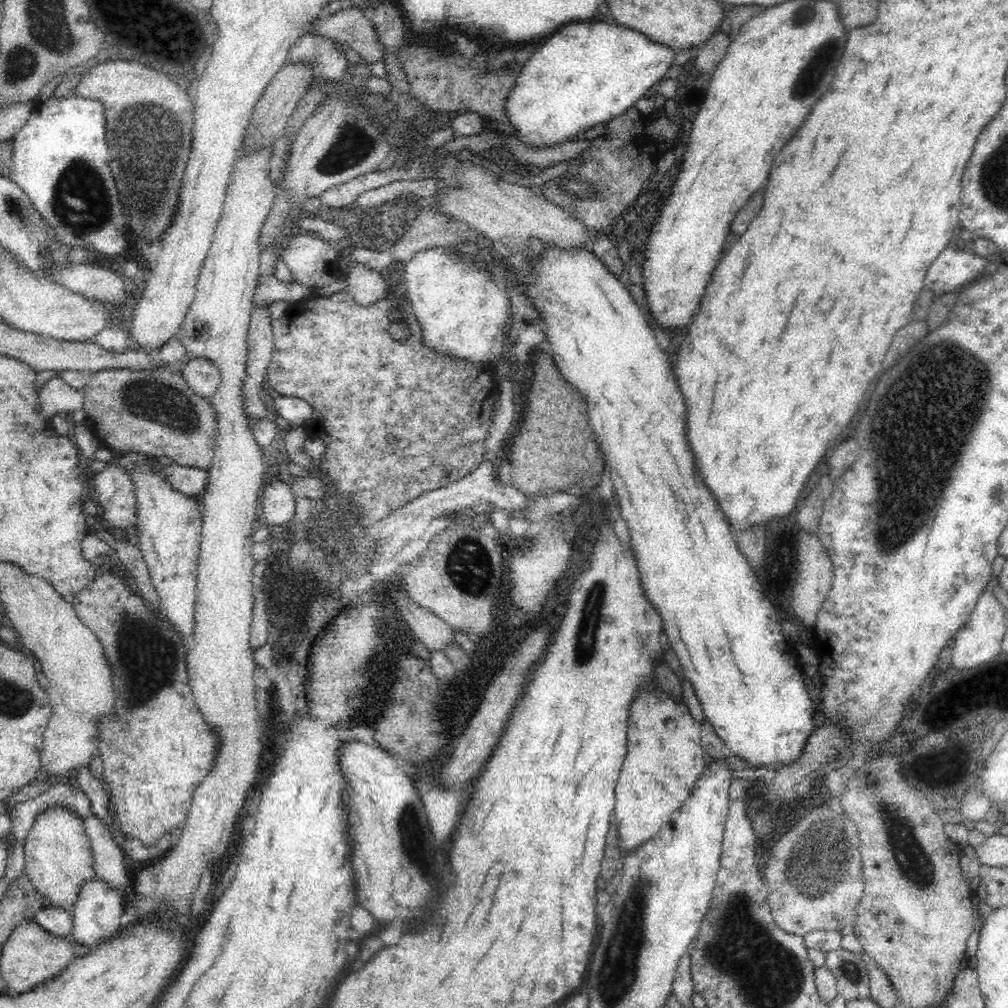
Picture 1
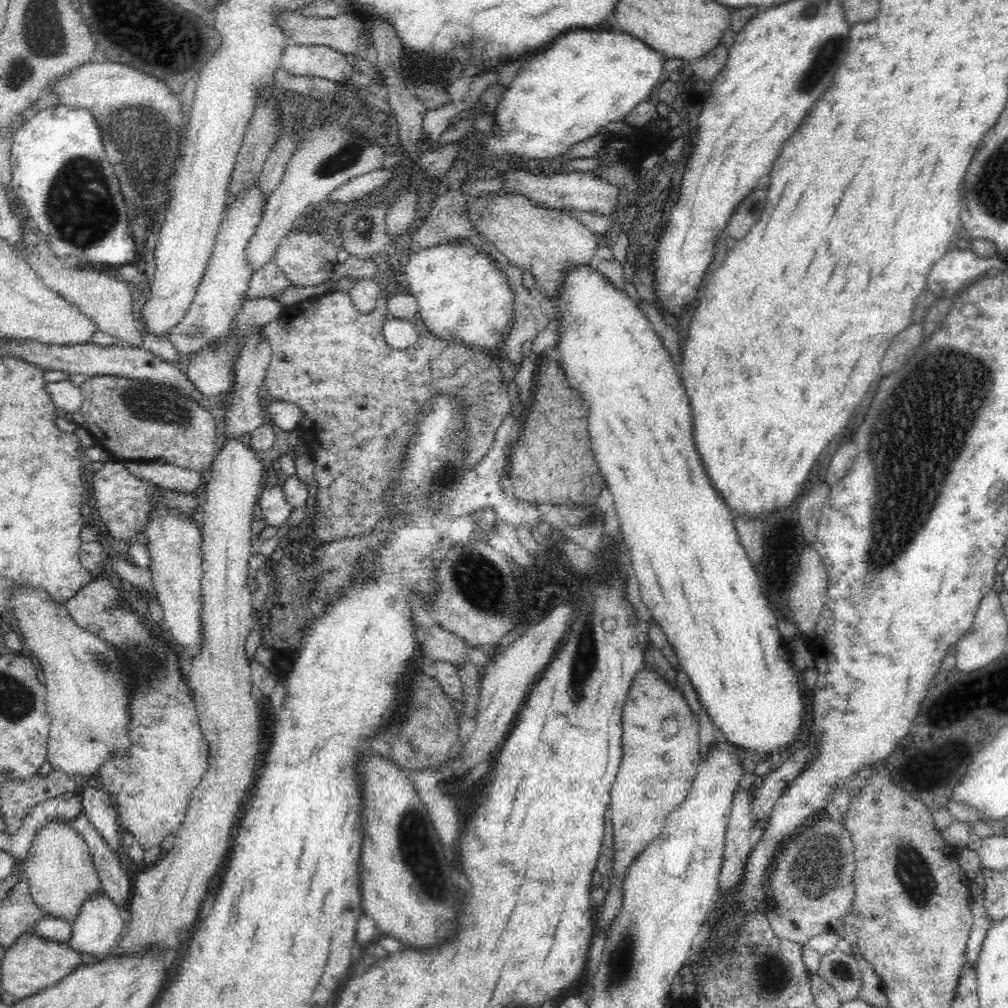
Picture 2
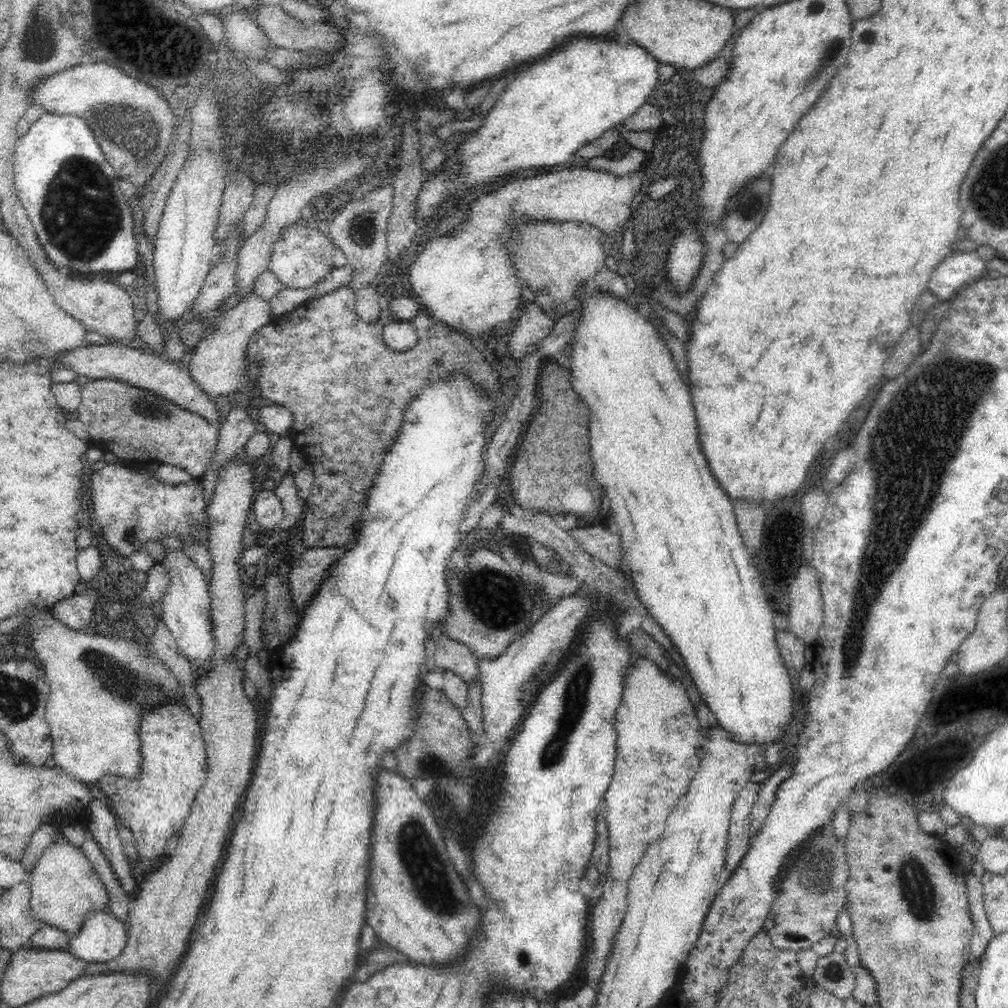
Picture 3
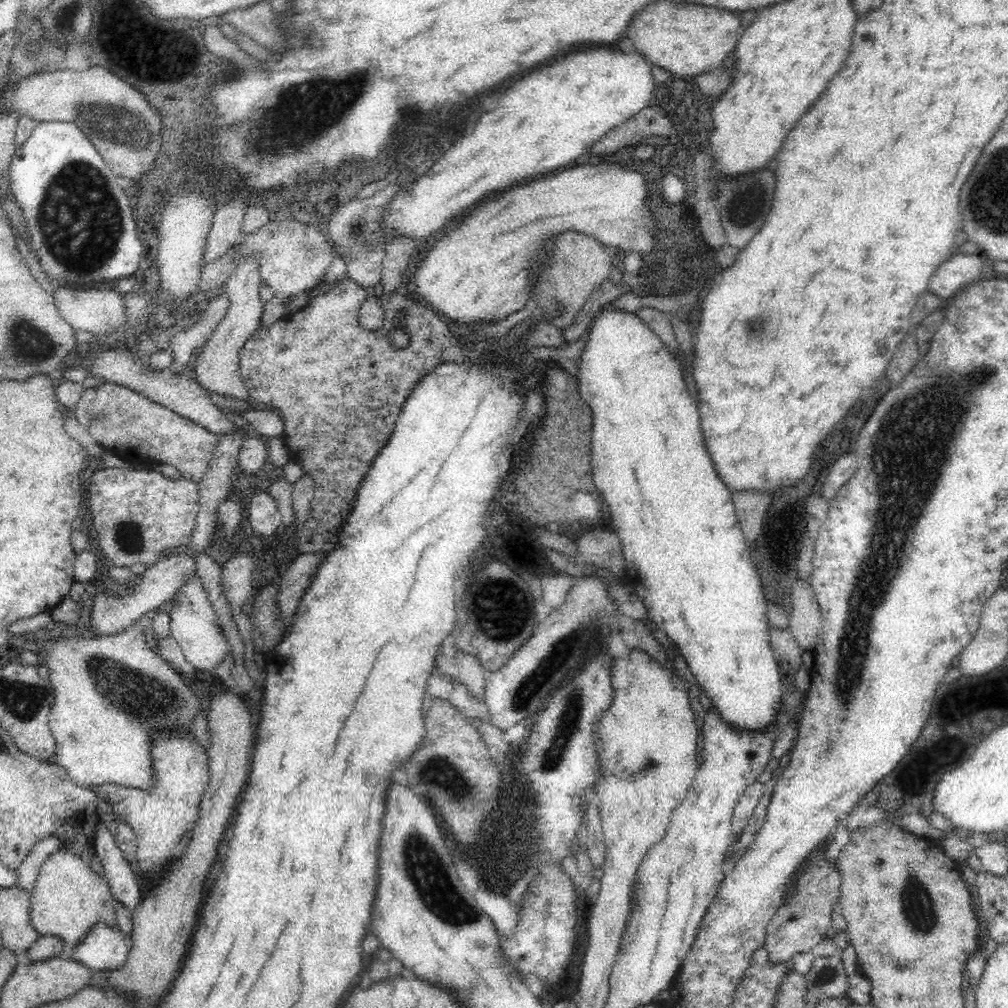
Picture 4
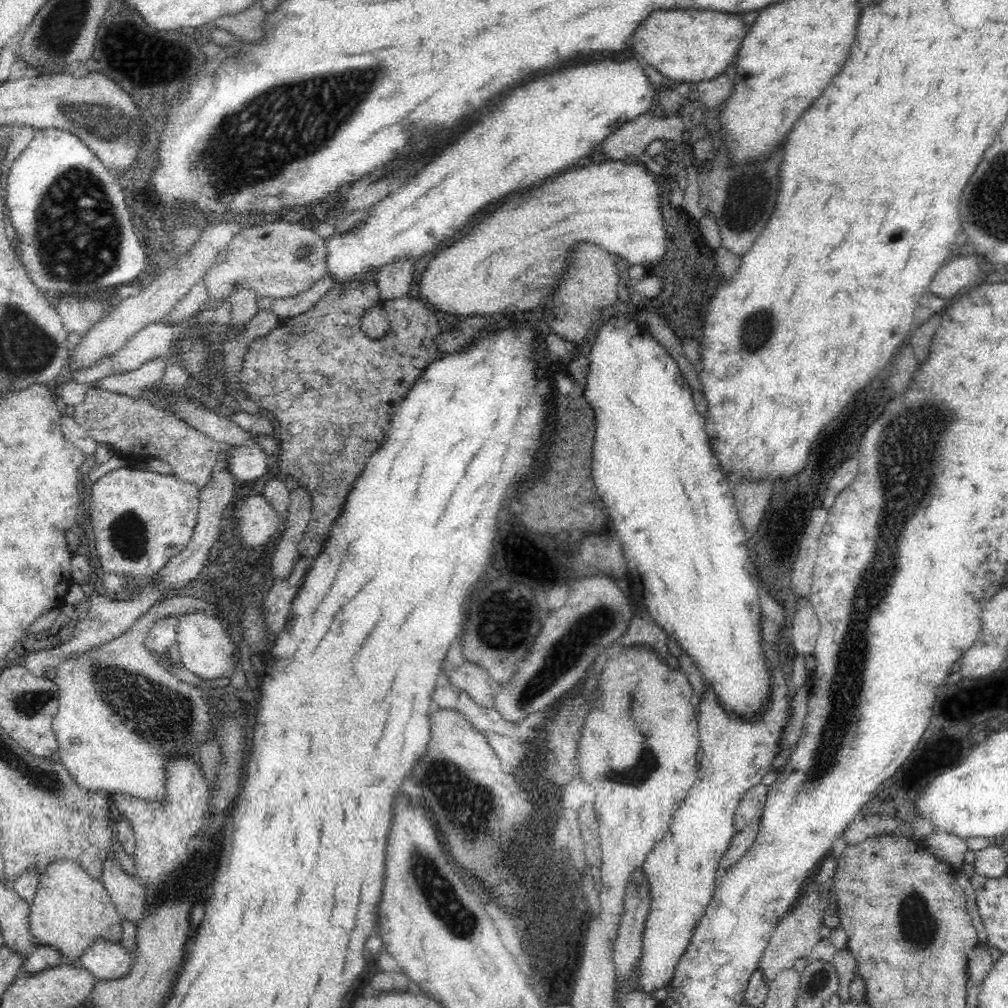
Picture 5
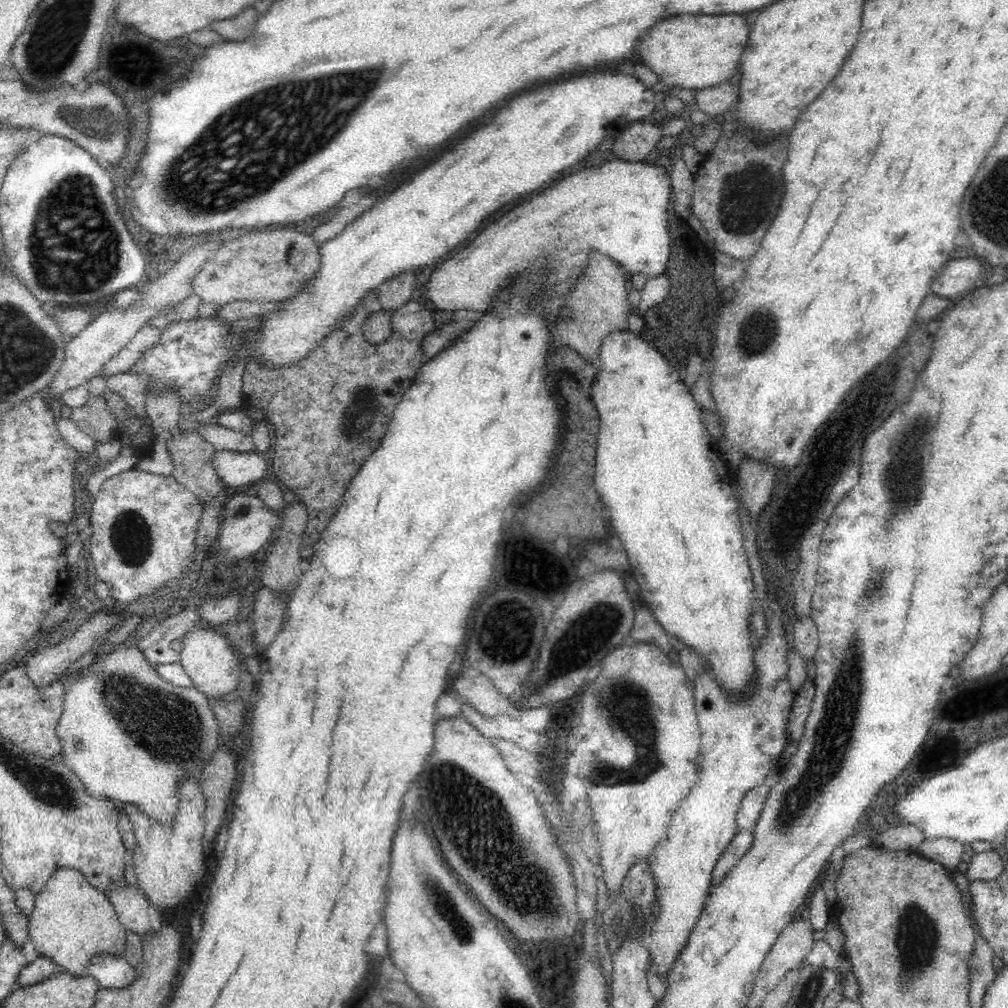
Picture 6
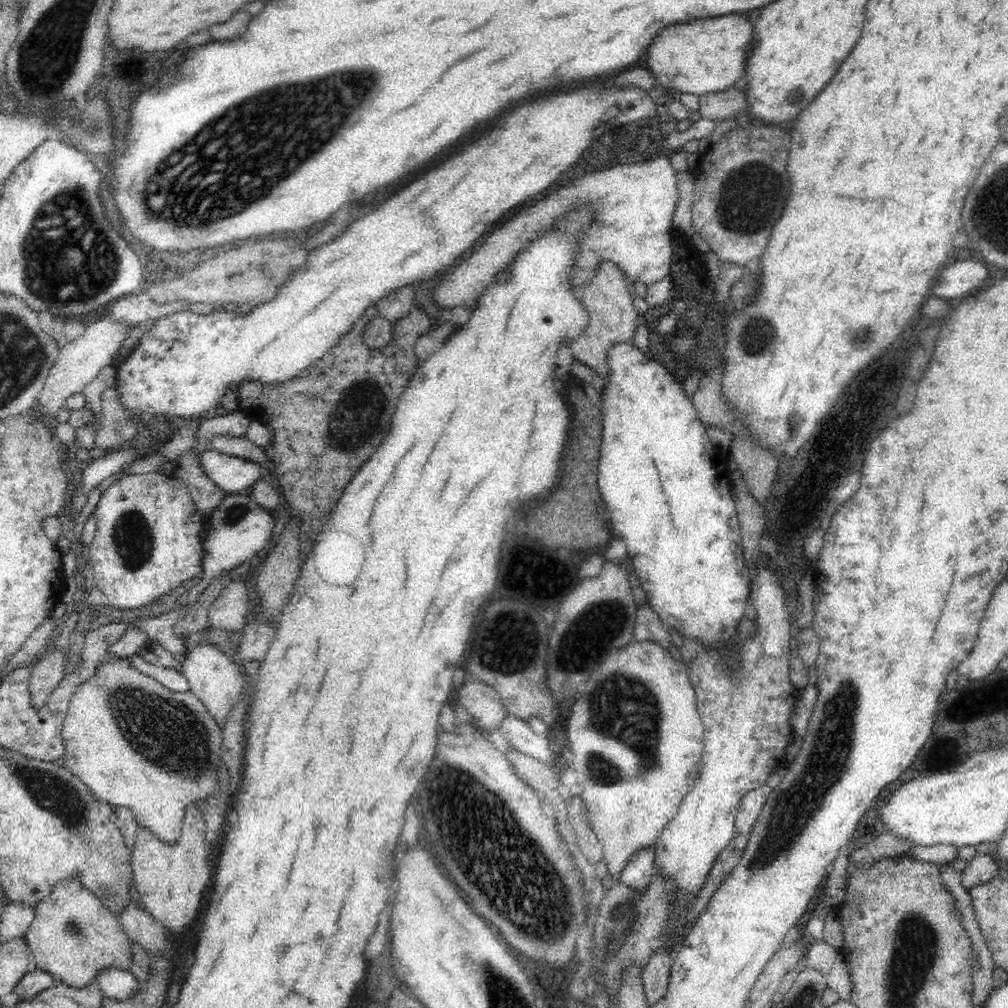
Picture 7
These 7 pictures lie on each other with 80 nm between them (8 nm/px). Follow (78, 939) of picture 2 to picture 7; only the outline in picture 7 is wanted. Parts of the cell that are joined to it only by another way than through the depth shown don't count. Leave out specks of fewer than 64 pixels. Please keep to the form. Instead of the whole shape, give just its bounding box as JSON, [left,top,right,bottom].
[95,967,140,1001]

